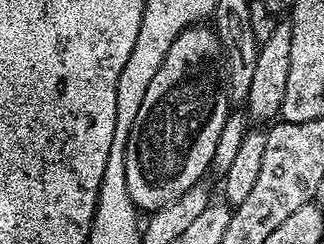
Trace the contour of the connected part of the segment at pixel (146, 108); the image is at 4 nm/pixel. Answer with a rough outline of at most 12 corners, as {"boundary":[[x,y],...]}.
{"boundary":[[210,25],[173,40],[127,136],[136,208],[204,181],[228,113]]}

